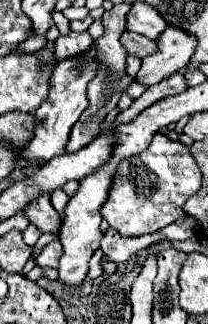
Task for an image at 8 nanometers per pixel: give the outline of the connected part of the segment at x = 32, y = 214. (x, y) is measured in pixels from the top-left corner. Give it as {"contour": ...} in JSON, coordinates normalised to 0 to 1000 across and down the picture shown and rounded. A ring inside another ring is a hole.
{"contour":[[[188,602],[188,614],[168,614],[168,627],[149,627],[149,639],[130,639],[130,651],[111,651],[111,664],[197,707],[197,719],[284,713],[293,694],[293,670],[274,664],[274,651],[255,645],[236,602]]]}

